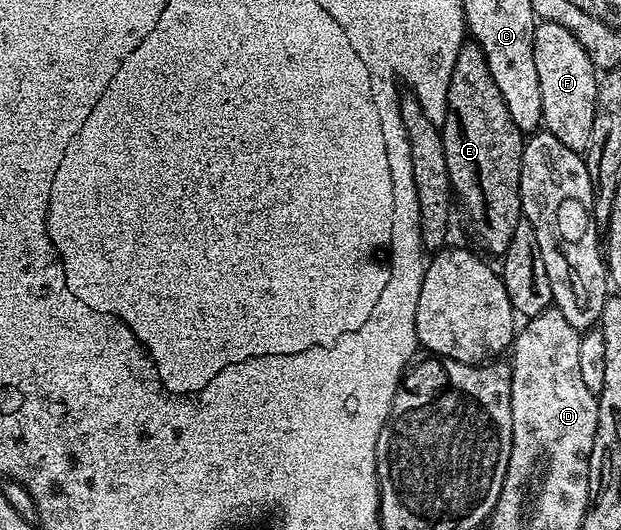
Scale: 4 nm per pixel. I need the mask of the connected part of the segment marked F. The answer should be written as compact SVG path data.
M541 21L533 29L535 69L539 72L539 89L543 92L544 130L549 131L567 149L584 153L591 141L591 129L595 125L595 93L598 72L591 57L579 45L579 41L563 25Z

